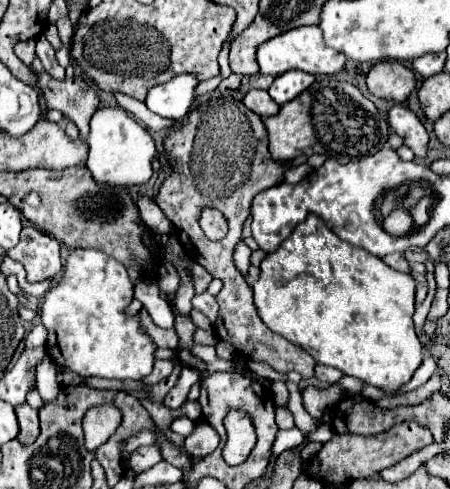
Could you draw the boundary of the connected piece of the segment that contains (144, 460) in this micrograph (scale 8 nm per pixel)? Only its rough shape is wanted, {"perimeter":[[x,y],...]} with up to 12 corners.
{"perimeter":[[141,446],[129,458],[133,472],[145,472],[161,460],[155,446]]}

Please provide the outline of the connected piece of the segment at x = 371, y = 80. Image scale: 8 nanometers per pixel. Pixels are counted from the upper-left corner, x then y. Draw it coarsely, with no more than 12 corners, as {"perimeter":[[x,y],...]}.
{"perimeter":[[379,62],[367,74],[373,96],[405,102],[415,74],[399,62]]}

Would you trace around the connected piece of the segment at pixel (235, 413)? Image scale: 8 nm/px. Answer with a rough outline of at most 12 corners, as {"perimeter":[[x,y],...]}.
{"perimeter":[[229,410],[223,460],[243,464],[257,442],[251,416]]}

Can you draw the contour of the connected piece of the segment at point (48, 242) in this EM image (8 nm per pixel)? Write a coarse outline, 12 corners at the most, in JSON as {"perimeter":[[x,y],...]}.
{"perimeter":[[35,226],[7,252],[29,282],[61,274],[59,242]]}

